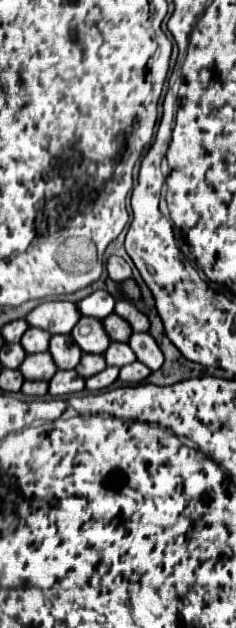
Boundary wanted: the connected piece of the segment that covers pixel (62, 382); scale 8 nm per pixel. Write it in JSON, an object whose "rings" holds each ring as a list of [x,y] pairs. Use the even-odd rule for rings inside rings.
{"rings":[[[58,371],[50,381],[50,395],[60,397],[70,393],[80,393],[84,389],[84,383],[86,379],[80,377],[76,371]]]}

